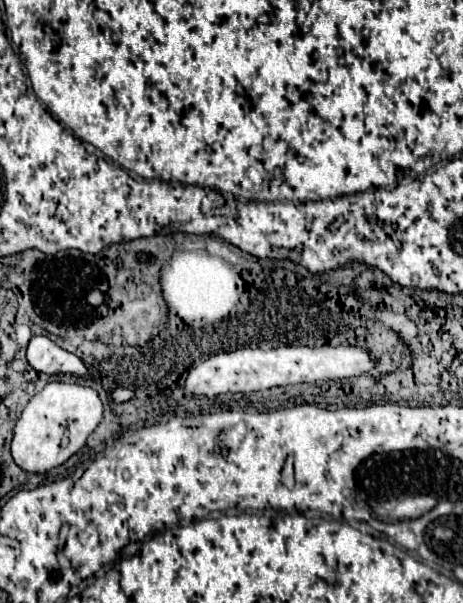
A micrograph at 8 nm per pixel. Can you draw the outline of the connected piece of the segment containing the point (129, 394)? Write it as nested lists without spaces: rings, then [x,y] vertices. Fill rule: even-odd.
[[[114,387],[114,389],[110,391],[110,397],[112,397],[114,403],[126,403],[126,401],[130,401],[130,399],[136,397],[136,391],[126,389],[126,387]]]

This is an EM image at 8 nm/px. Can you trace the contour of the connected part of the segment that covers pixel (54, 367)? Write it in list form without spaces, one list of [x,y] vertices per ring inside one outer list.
[[[46,335],[32,337],[26,357],[36,371],[46,375],[68,373],[76,377],[90,377],[90,367],[86,367],[86,363],[82,363],[80,357],[64,351],[62,347],[52,343]]]

